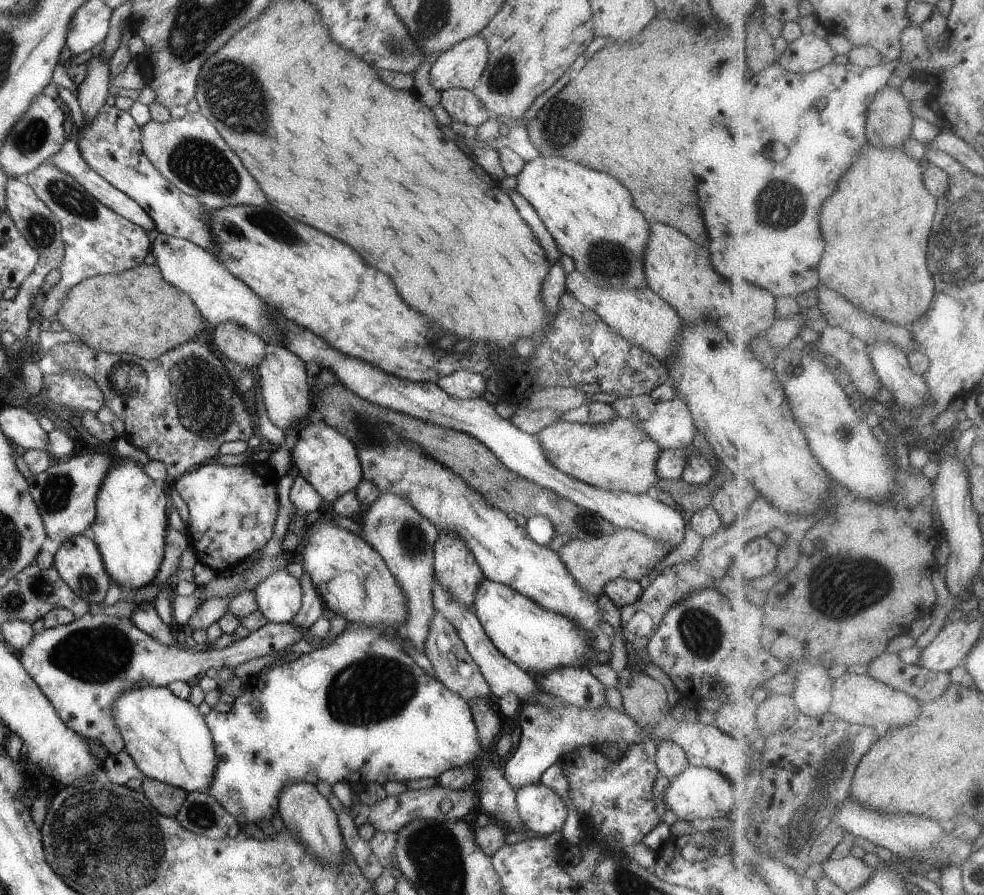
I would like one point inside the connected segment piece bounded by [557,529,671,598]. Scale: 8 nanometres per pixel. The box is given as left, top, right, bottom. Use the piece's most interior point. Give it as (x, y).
(627, 554)

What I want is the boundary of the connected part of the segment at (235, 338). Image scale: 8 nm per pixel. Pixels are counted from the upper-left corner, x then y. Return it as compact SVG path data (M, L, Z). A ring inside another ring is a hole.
M226 321L211 329L211 344L229 360L250 369L264 358L266 342L237 322Z

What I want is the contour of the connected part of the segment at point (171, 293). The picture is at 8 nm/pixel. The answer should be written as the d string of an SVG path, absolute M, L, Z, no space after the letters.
M144 262L124 272L98 275L79 282L68 291L55 319L90 348L107 353L130 353L147 361L160 358L196 336L204 337L210 328L192 300L164 282L156 264Z

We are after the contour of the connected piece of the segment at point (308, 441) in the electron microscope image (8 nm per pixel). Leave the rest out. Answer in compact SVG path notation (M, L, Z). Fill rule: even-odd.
M313 419L312 422L290 442L291 460L304 477L326 502L334 502L341 494L356 490L362 478L361 462L357 446L343 432Z

